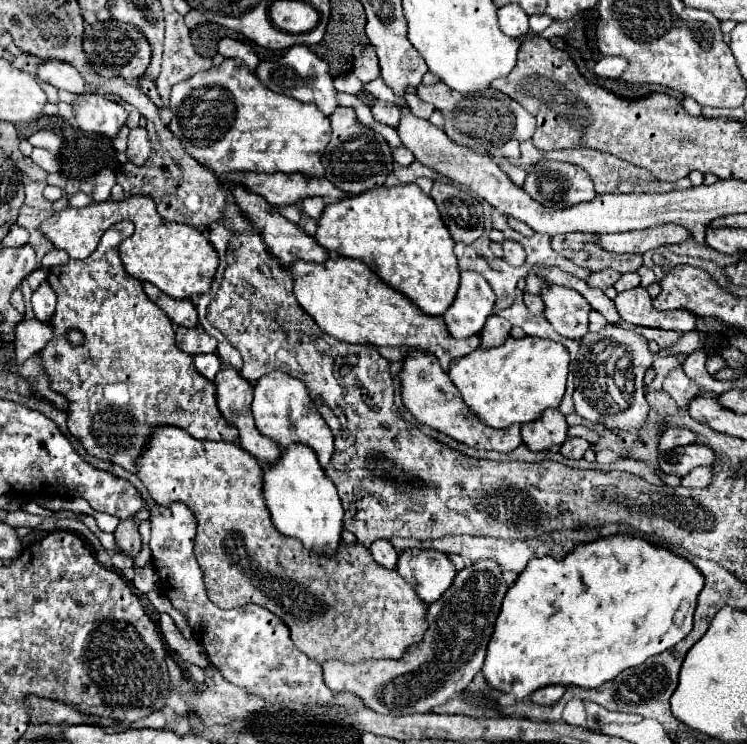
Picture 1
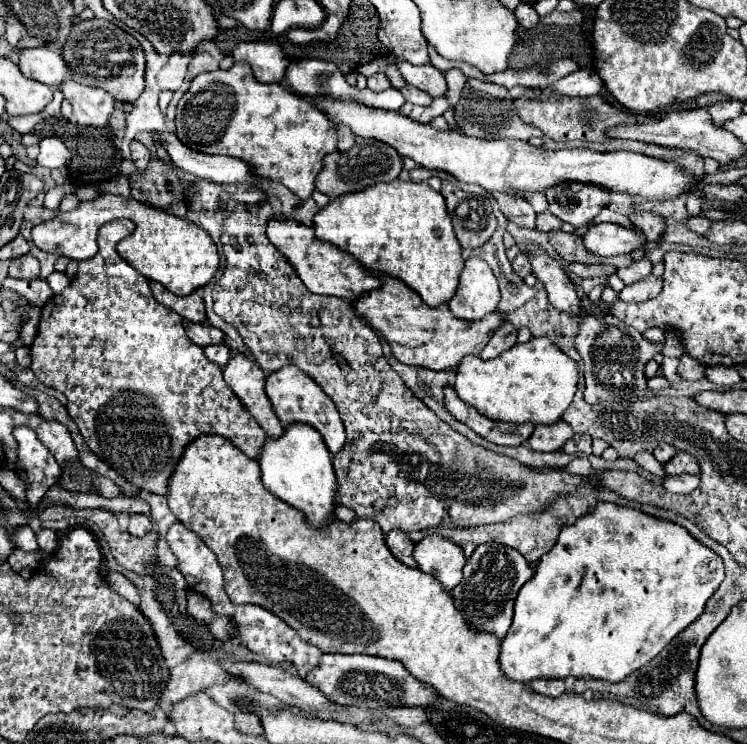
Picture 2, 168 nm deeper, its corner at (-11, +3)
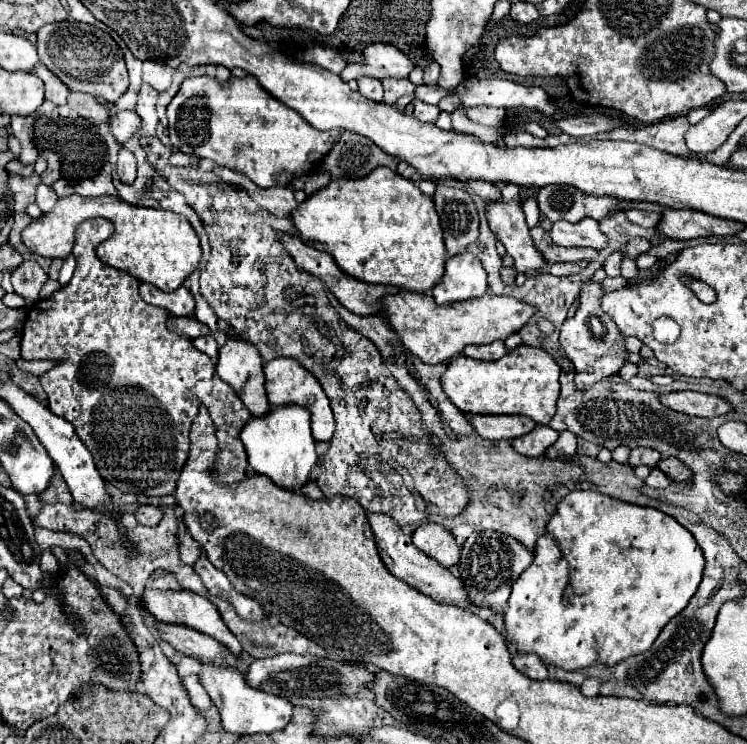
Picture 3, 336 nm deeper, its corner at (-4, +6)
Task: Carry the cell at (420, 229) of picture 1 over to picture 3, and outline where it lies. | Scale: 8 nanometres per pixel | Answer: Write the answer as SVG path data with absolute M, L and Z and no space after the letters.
M377 167L361 179L333 179L327 187L311 193L297 209L293 209L291 219L305 243L325 253L329 251L337 265L359 281L371 285L395 285L423 293L443 277L447 253L433 199L421 193L413 181L403 179L389 167Z

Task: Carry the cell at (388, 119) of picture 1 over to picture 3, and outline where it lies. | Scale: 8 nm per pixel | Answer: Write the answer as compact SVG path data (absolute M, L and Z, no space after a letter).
M413 99L405 107L405 113L409 113L409 117L415 117L415 119L419 119L423 123L435 123L437 121L437 115L439 115L439 107L437 105L423 103L419 99Z

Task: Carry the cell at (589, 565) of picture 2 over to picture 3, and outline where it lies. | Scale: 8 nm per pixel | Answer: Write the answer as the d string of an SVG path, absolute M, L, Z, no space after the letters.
M597 491L565 495L545 533L537 539L533 563L513 583L505 609L505 627L521 653L535 653L543 663L567 671L585 669L595 661L615 665L647 651L671 617L681 613L703 577L703 553L693 535L673 517L653 509L623 503Z

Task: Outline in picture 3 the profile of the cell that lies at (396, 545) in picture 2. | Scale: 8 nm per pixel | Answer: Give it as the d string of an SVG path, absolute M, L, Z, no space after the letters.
M367 513L367 521L369 521L369 527L373 531L373 537L375 537L375 543L377 543L377 551L379 551L379 557L383 561L383 565L389 569L389 573L393 573L397 579L405 581L407 585L419 589L423 595L431 597L433 601L437 603L445 603L445 605L455 605L455 607L461 607L461 609L473 609L477 607L465 587L463 587L463 581L461 577L455 577L449 569L445 569L443 565L439 565L435 559L427 557L423 551L419 551L413 543L411 543L411 537L405 535L401 531L401 527L393 521L393 517L385 515L385 513Z

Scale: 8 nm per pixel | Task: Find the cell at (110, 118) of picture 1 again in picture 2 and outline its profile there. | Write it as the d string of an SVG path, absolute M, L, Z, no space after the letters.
M68 80L68 84L60 84L60 90L64 92L64 98L70 100L74 108L74 118L80 126L96 126L96 128L110 126L114 98L108 92L78 84L74 80Z

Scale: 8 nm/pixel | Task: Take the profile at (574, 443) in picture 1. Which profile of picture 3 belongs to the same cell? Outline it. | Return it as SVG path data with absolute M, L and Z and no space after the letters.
M569 431L559 433L559 439L545 451L549 459L559 459L559 457L571 457L577 453L577 437Z

